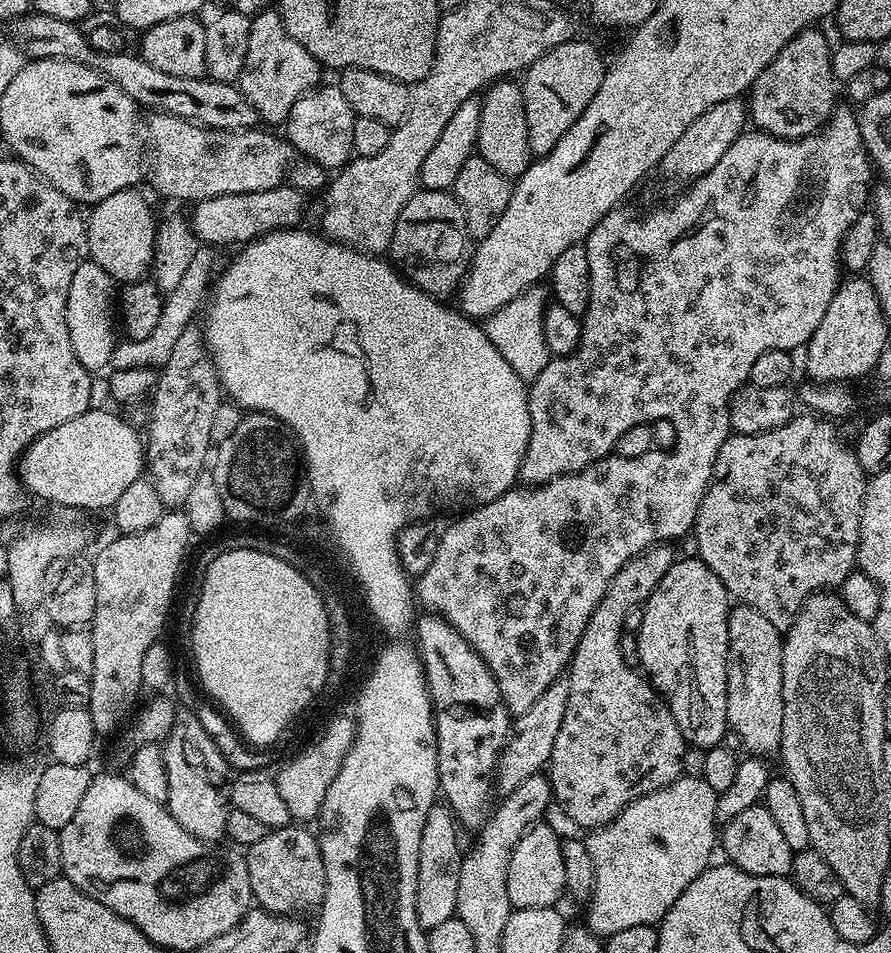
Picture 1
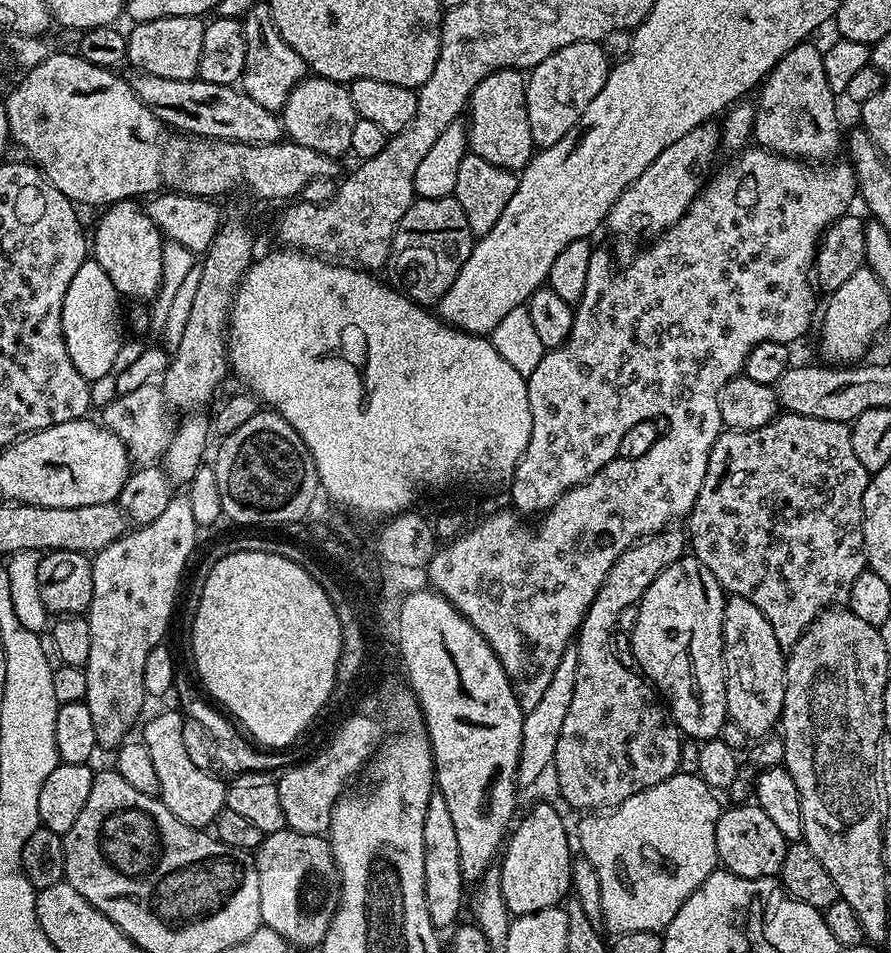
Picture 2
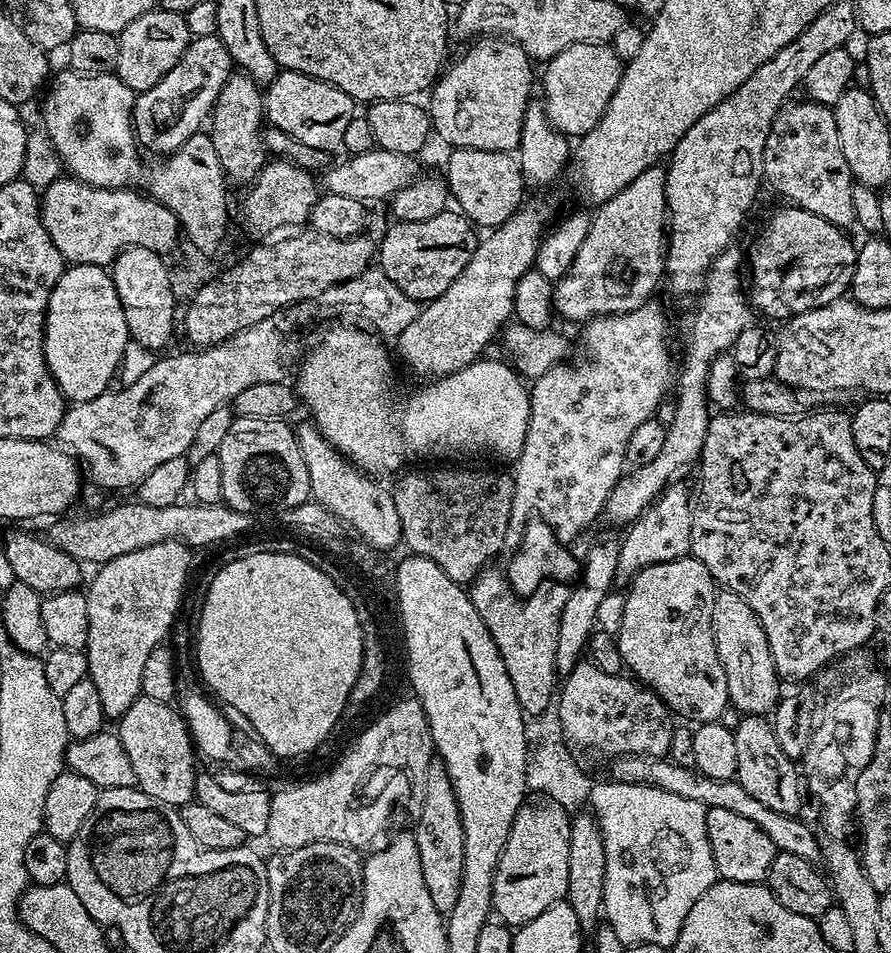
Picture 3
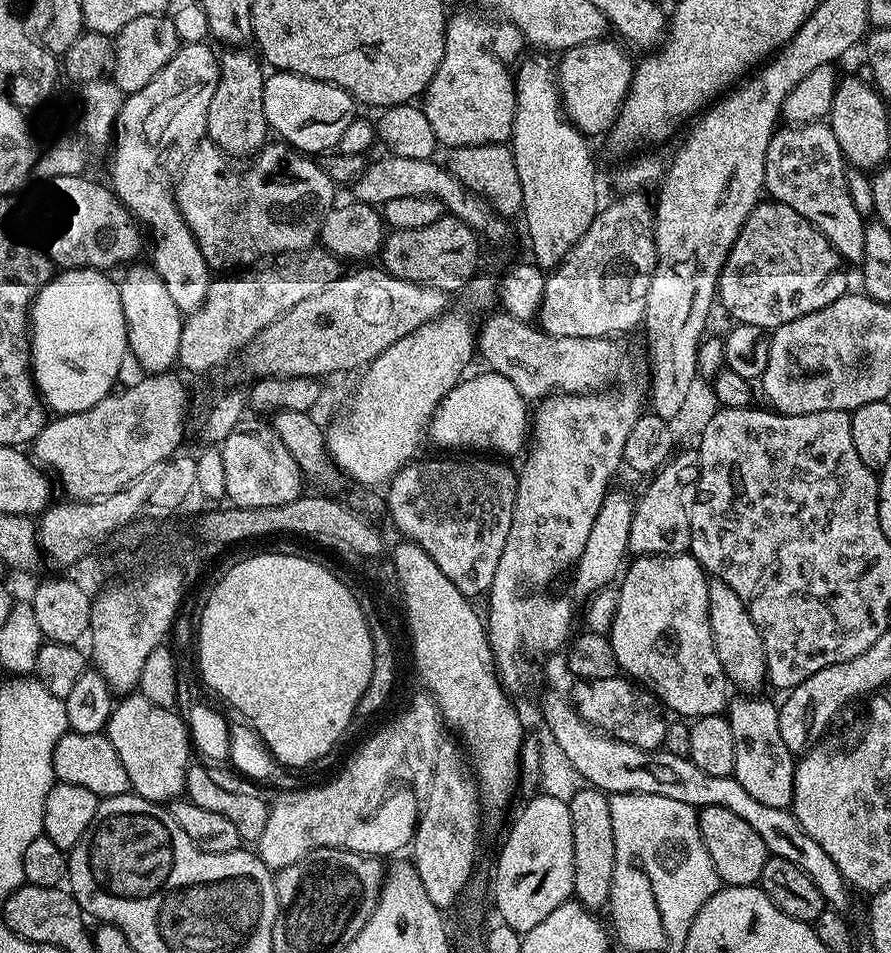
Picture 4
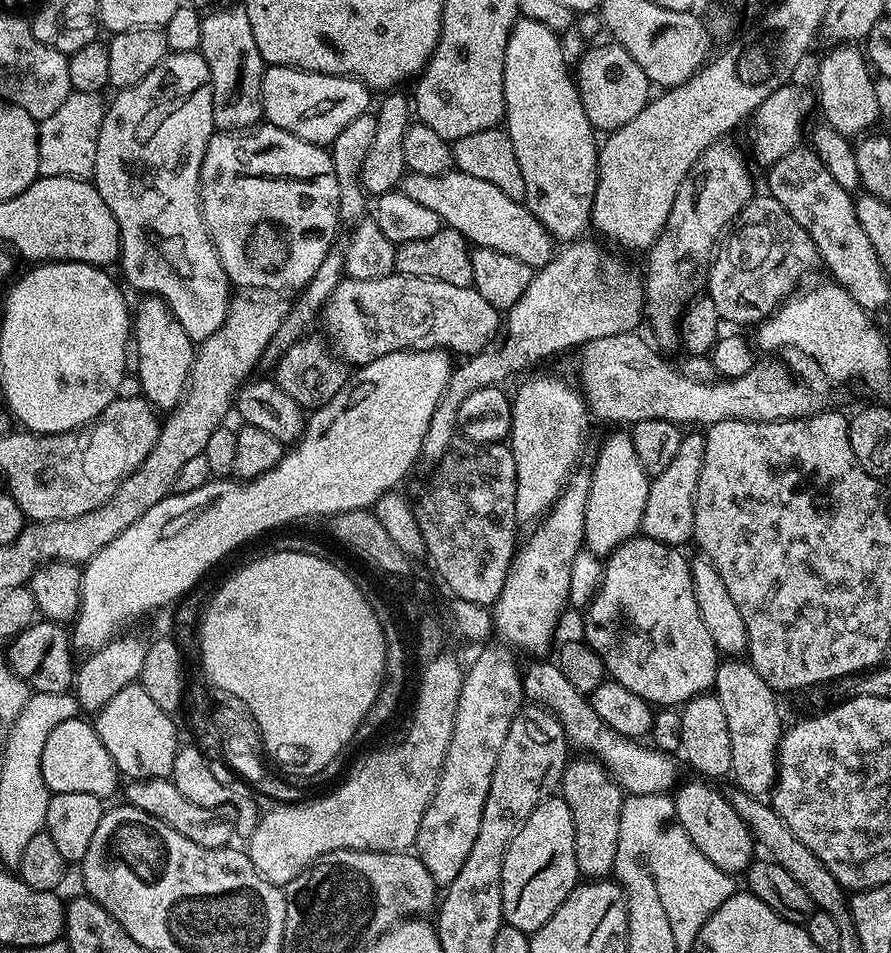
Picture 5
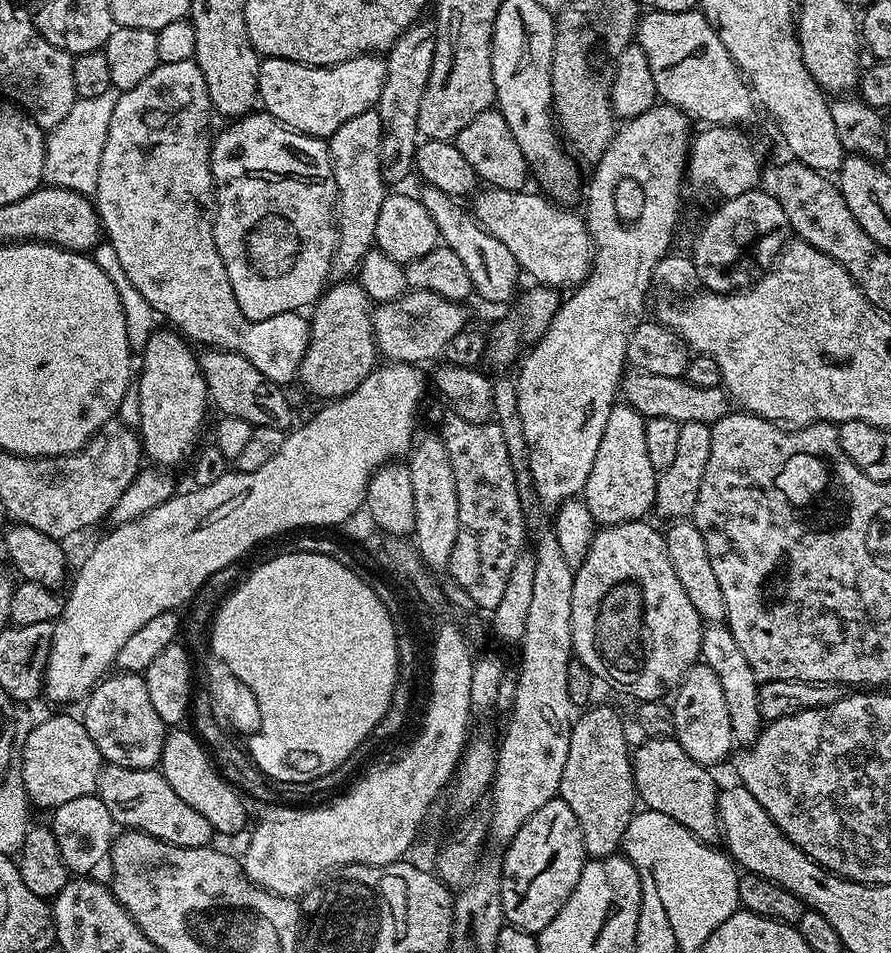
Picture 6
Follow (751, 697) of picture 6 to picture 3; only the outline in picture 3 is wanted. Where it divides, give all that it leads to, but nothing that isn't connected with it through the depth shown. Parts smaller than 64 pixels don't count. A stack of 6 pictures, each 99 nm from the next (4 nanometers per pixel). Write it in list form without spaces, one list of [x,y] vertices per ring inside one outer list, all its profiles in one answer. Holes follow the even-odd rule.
[[[749,716],[741,719],[740,725],[735,725],[736,741],[734,747],[738,753],[738,770],[736,778],[757,802],[767,806],[782,816],[799,817],[800,792],[802,796],[802,776],[798,771],[798,764],[785,754],[778,744],[773,732],[773,725],[767,719],[759,716]]]

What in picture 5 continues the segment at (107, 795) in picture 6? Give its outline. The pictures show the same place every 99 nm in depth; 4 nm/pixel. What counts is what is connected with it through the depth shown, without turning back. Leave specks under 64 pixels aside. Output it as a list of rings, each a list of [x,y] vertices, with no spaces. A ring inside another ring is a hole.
[[[171,779],[162,780],[133,780],[127,785],[129,788],[123,789],[123,799],[127,803],[134,805],[138,810],[146,810],[146,814],[154,814],[166,826],[178,830],[182,838],[190,838],[197,846],[206,846],[207,848],[226,848],[233,843],[234,833],[236,831],[236,812],[230,807],[218,806],[217,808],[207,808],[198,806],[190,802],[178,791],[178,786],[174,786]]]

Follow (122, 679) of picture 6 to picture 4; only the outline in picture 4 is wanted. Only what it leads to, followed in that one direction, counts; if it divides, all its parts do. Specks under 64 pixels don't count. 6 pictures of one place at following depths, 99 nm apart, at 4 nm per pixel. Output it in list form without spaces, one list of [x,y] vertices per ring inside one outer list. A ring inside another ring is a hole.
[[[139,694],[125,695],[124,701],[117,703],[112,710],[112,717],[108,720],[106,735],[114,746],[118,758],[122,758],[122,766],[126,766],[128,783],[135,795],[157,802],[171,802],[184,792],[184,783],[190,763],[190,739],[188,725],[179,711],[154,706],[146,697]]]

